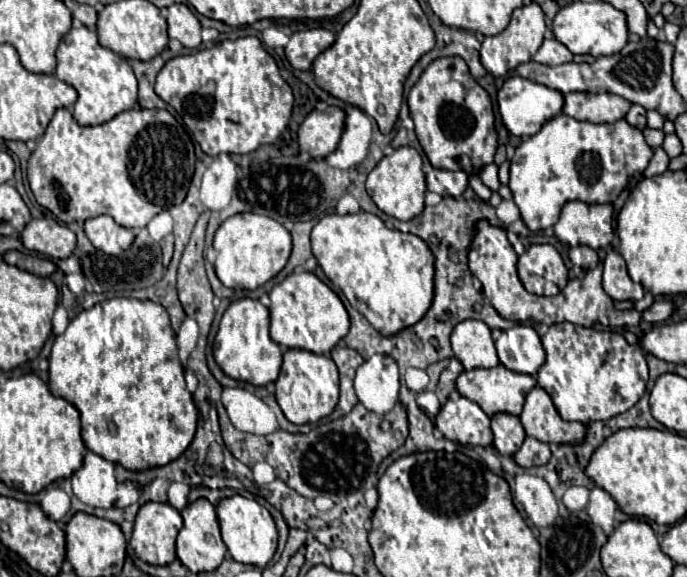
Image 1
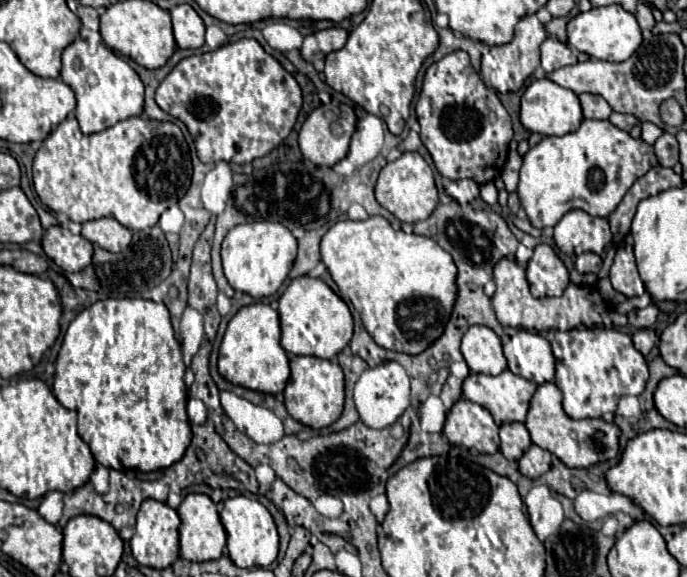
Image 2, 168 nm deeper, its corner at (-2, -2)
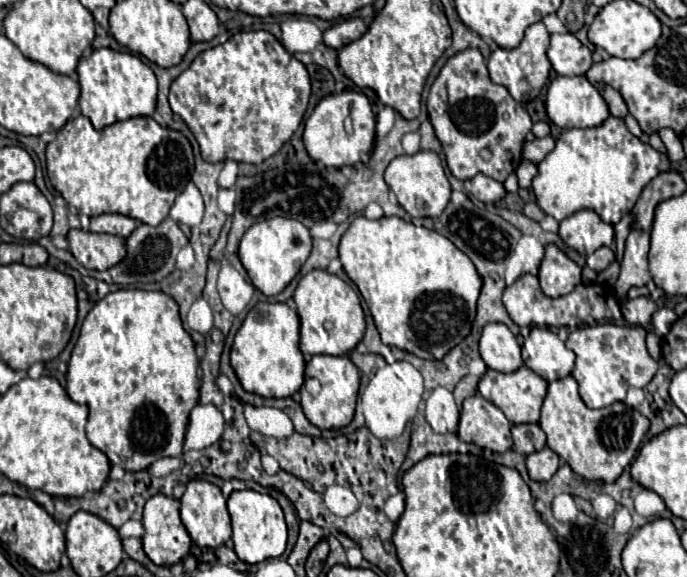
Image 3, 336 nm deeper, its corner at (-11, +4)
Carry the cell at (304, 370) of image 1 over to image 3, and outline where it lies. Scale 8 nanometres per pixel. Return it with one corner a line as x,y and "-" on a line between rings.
314,355
306,365
306,377
314,377
320,381
322,391
318,395
310,395
306,389
300,391
302,395
302,409
304,415
312,425
318,429
342,429
354,417
354,407
358,399
360,387
360,371
348,357
332,357
332,355

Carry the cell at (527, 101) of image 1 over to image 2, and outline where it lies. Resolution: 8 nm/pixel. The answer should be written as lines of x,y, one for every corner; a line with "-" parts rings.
533,79
527,85
525,93
521,95
519,121
527,131
539,133
539,135
563,135
563,133
569,133
571,129
575,129
575,125
579,125
579,121
583,121
579,97
575,93
571,93
569,89
565,89
565,87
555,85
549,79

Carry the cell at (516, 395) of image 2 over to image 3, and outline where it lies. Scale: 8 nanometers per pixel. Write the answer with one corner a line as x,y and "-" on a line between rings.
524,365
514,373
500,373
500,371
488,369
488,373
480,379
478,393
486,401
500,407
504,411
506,419
516,425
516,423
538,423
540,421
540,407
546,397
546,387
548,387
546,379
542,379
540,375
536,375
532,369
528,369

